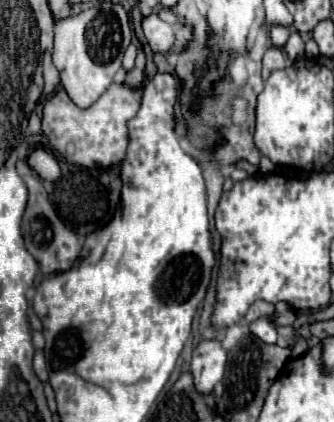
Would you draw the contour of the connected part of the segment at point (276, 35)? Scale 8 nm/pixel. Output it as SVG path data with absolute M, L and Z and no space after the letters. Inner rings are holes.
M272 26L270 29L270 37L275 46L283 47L290 36L290 30L284 26Z

